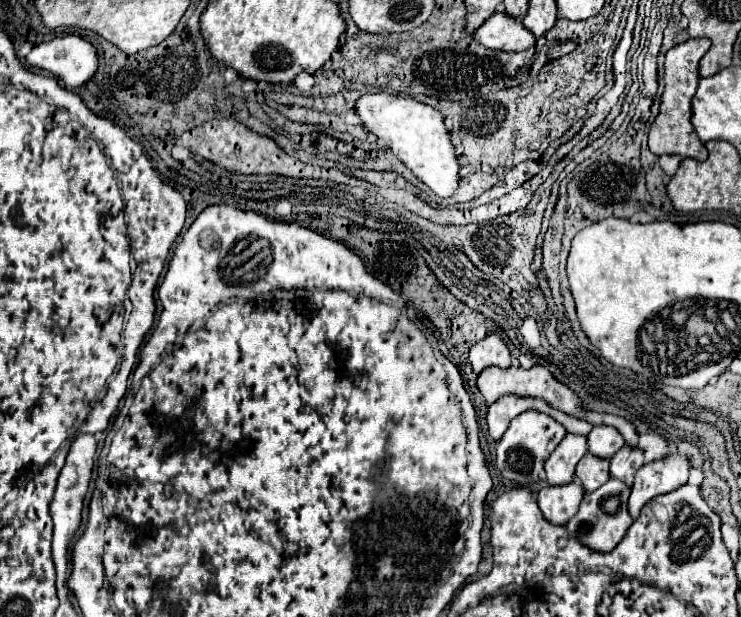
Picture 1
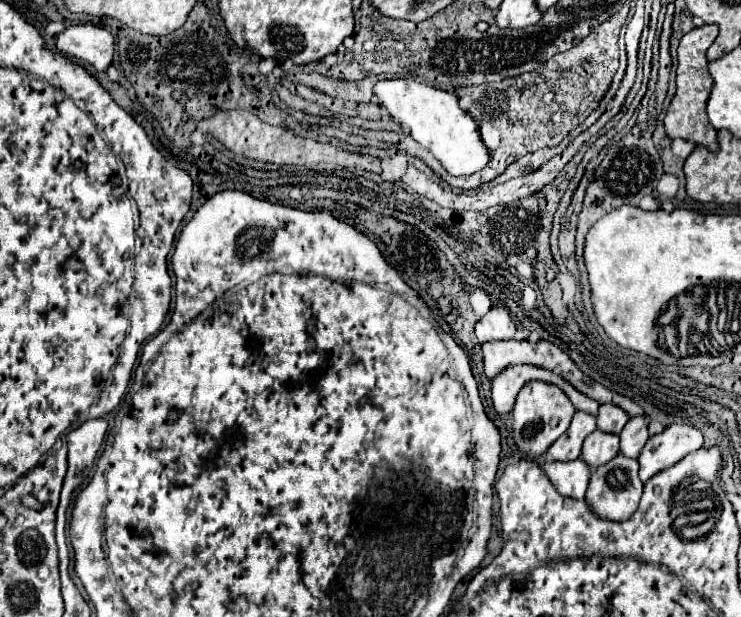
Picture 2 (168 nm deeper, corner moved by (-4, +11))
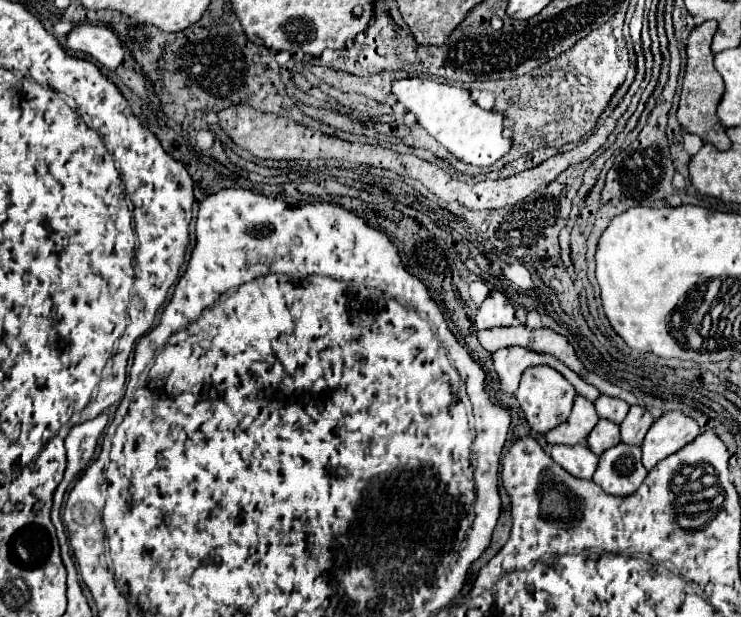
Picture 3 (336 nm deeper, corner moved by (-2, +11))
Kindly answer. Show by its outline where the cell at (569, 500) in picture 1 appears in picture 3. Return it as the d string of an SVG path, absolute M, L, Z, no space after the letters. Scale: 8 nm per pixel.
M554 445L550 449L550 457L564 469L568 471L572 477L578 479L592 479L594 469L598 465L598 457L594 453L590 453L588 445Z

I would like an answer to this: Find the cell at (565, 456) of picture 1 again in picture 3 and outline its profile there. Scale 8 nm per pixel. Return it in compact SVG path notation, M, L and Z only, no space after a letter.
M576 397L566 425L560 425L558 429L546 433L546 441L548 445L578 445L586 441L588 433L594 429L596 423L598 423L598 413L594 405L584 397Z

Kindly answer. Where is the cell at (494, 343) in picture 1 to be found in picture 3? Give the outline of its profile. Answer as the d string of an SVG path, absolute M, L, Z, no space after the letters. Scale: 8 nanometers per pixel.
M494 291L482 303L476 315L476 329L494 329L494 327L510 327L514 323L514 307L512 303L500 293Z

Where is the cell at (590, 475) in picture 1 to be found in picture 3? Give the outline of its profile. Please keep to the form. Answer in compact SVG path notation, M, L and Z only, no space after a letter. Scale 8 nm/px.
M598 421L598 425L590 431L590 437L586 439L592 453L602 455L606 449L620 443L620 427L610 421Z

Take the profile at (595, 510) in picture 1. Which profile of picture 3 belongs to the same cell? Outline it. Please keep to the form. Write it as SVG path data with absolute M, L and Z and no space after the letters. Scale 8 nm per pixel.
M620 443L600 455L592 481L614 497L630 497L648 473L640 457L640 447Z

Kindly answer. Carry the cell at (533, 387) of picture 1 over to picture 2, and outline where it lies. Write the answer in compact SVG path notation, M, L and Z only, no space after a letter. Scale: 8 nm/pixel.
M508 339L508 341L486 341L486 343L482 345L482 353L484 353L486 377L490 377L490 379L494 379L494 377L496 377L504 367L508 367L508 365L530 363L530 365L538 365L538 367L544 367L544 369L550 369L550 371L562 375L562 377L568 379L578 391L582 391L584 395L596 399L598 403L614 403L614 405L622 407L630 417L644 413L644 409L642 409L636 401L632 401L630 397L624 397L624 395L620 395L620 393L616 393L616 391L610 391L610 389L602 387L600 383L592 381L586 373L582 373L582 371L576 367L576 363L574 363L558 345L554 345L554 343L550 343L550 341L536 341L536 343L516 341L516 339Z

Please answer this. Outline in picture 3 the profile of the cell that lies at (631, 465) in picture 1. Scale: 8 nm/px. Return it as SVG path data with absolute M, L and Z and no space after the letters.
M638 405L630 407L626 419L624 419L622 425L620 425L622 443L626 443L626 445L636 445L636 447L638 447L638 445L642 443L644 435L648 433L648 429L650 429L652 423L654 423L654 419L652 419L652 415L650 415L646 409L642 409L642 407L638 407Z

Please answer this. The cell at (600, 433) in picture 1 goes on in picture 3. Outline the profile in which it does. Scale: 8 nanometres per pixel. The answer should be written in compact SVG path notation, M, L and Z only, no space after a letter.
M600 395L598 401L594 403L596 405L596 411L602 419L608 419L612 423L622 423L630 405L622 403L620 399L614 399L614 397L606 397L606 395Z

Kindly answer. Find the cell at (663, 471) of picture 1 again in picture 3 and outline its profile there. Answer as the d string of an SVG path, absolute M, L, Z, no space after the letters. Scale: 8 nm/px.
M670 411L662 415L658 421L654 421L642 441L642 465L650 471L656 463L692 443L698 435L698 423L684 413Z

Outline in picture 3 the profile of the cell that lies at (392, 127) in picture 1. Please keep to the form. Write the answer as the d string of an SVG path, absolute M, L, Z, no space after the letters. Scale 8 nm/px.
M398 79L392 83L392 93L406 111L416 115L416 123L424 127L444 149L458 161L474 167L490 167L510 151L510 139L502 137L504 117L494 111L480 109L470 101L468 91L462 87L440 85L432 79Z

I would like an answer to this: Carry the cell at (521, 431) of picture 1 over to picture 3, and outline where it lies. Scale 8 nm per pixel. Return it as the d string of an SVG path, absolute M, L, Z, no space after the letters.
M542 365L526 369L526 373L522 375L522 381L520 381L520 387L516 391L516 399L520 403L520 409L526 415L530 429L540 435L546 435L550 429L566 423L566 419L570 417L570 411L572 411L574 397L576 397L574 387L558 371L554 371L550 367L542 367Z

